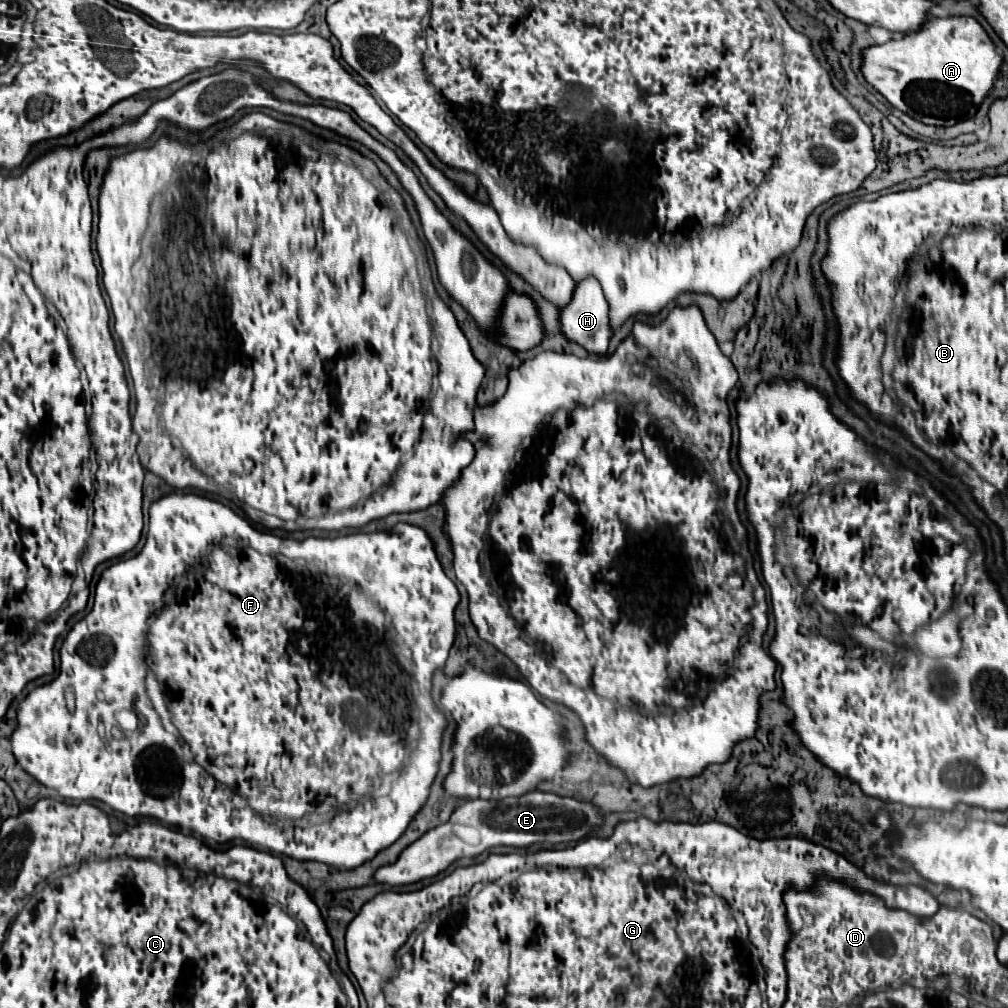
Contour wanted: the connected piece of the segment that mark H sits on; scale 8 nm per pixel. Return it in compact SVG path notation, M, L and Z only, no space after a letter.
M589 276L583 278L573 294L571 304L567 304L565 308L561 308L561 330L563 334L581 344L583 348L587 348L589 352L597 352L597 354L605 354L609 340L611 340L611 320L609 320L609 302L601 290L601 284L597 282L597 278Z

